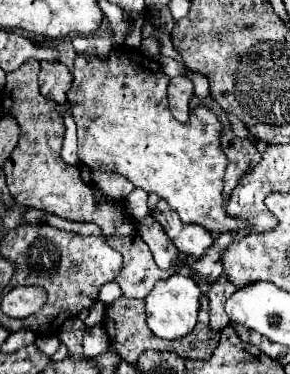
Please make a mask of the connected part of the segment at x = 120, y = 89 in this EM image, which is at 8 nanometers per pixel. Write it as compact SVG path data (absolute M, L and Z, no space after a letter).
M117 47L109 53L107 61L99 61L93 55L77 55L73 69L73 85L67 93L71 101L73 117L79 133L79 159L91 169L105 169L125 175L135 187L147 193L157 193L167 199L171 209L175 209L183 223L201 225L209 233L239 233L249 229L251 223L225 213L223 199L223 173L227 167L227 157L221 147L223 125L207 105L197 105L191 111L187 123L175 121L167 103L169 77L159 71L159 63L145 57L141 51Z

